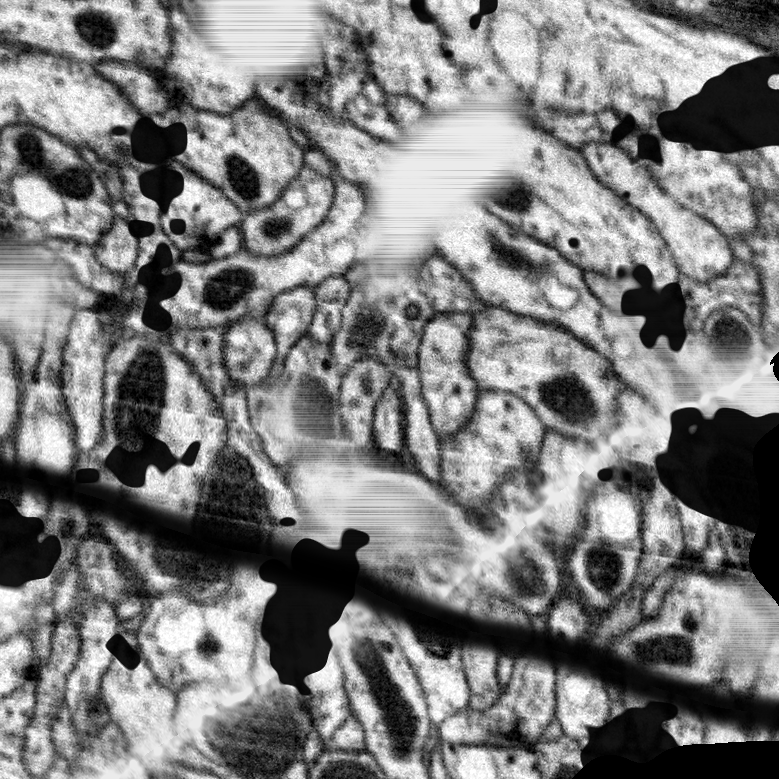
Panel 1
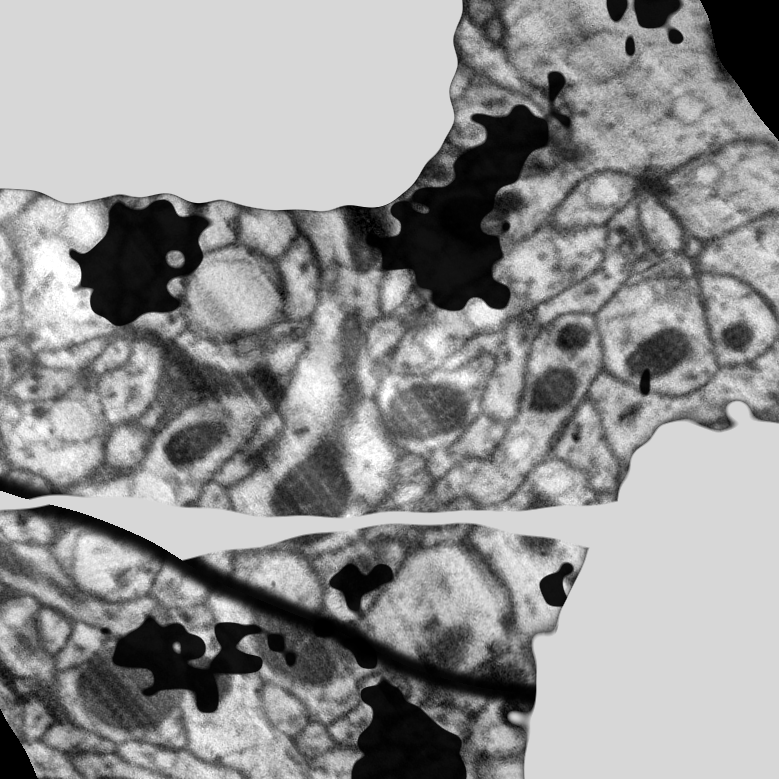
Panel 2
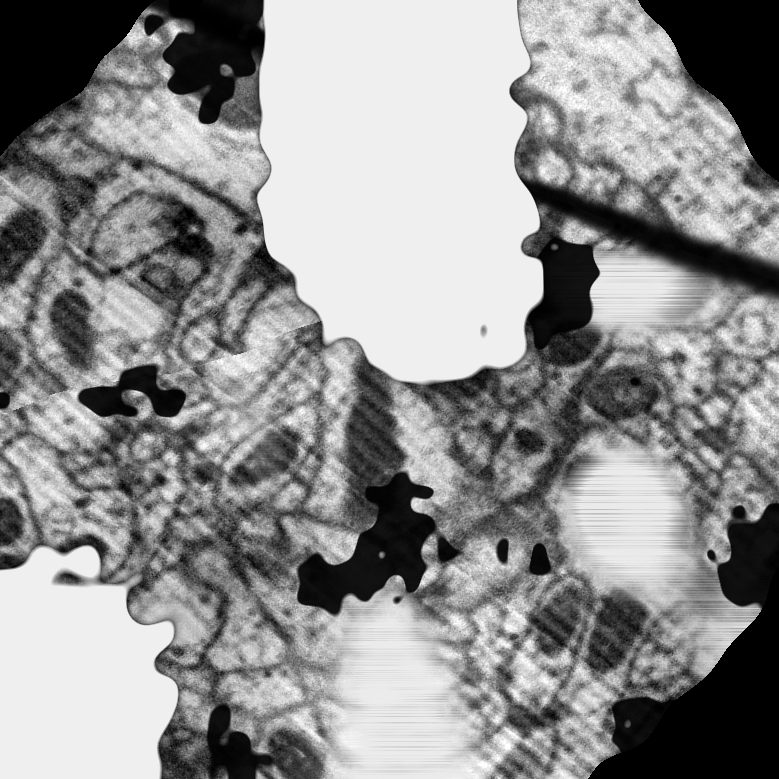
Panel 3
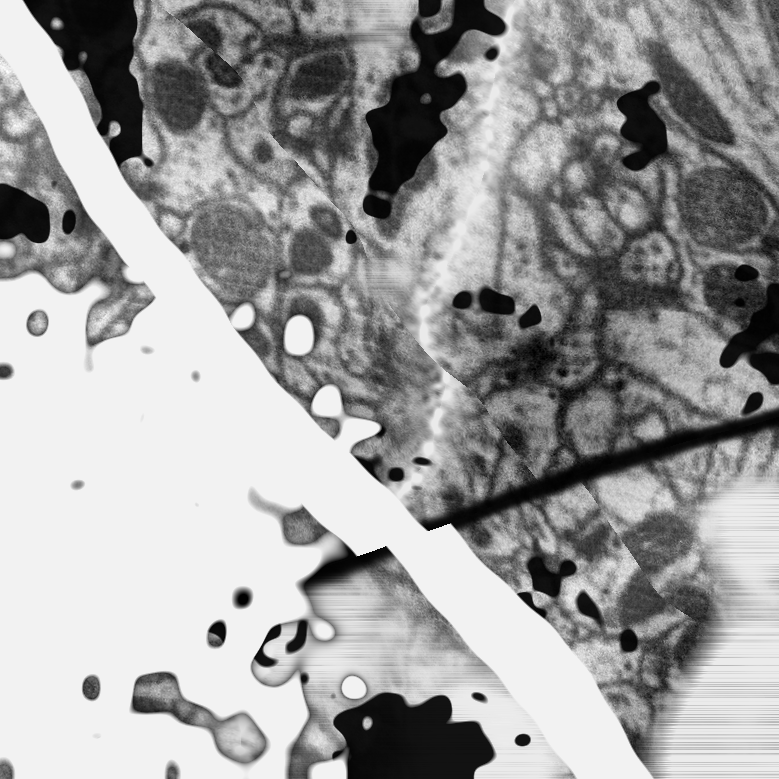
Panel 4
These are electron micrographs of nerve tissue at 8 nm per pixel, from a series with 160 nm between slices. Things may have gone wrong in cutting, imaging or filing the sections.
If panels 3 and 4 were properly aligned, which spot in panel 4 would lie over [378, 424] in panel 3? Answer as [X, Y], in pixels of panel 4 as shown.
[397, 457]

